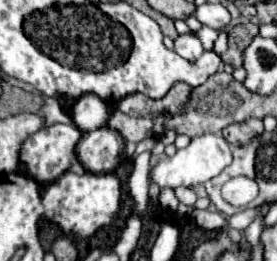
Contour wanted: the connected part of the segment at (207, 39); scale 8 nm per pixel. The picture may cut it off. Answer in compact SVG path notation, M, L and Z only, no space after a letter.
M202 26L202 28L200 28L198 32L194 32L194 34L200 38L200 42L202 42L202 46L204 46L206 50L214 50L214 42L216 42L216 38L218 38L218 32L216 32L216 30Z

